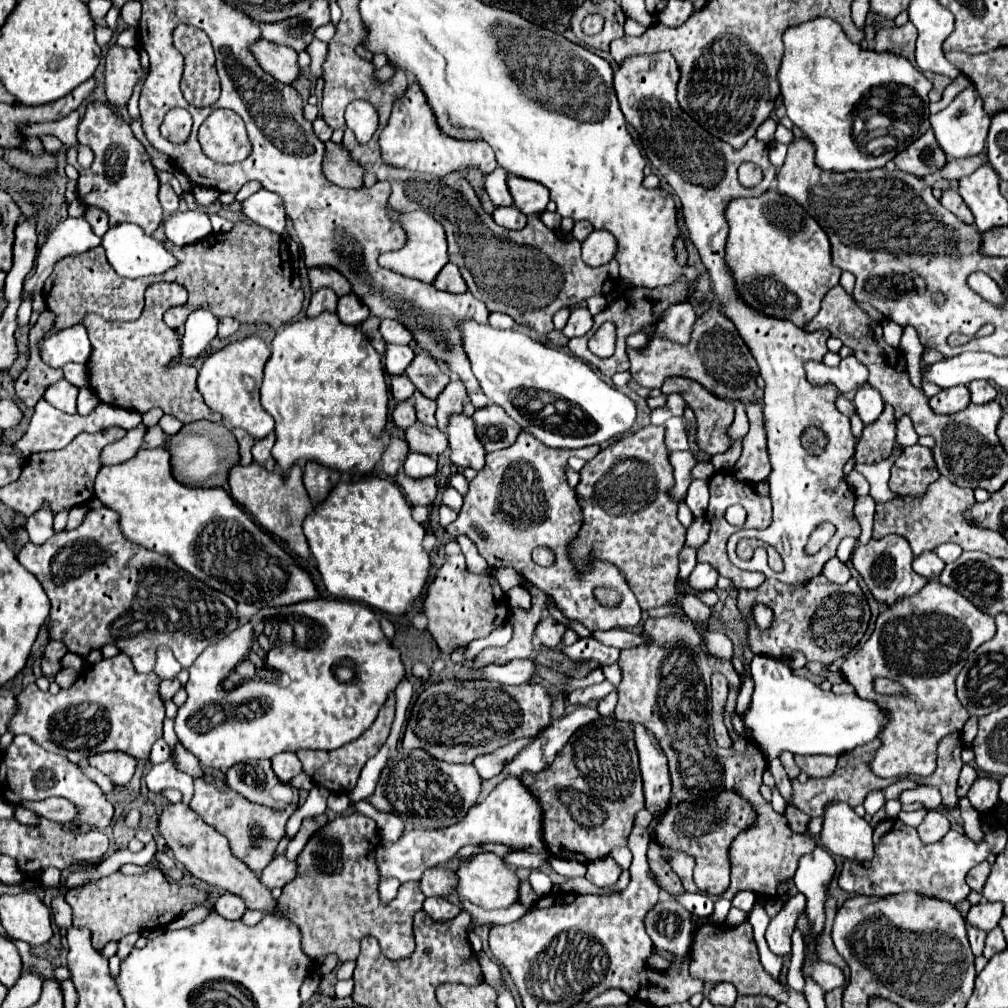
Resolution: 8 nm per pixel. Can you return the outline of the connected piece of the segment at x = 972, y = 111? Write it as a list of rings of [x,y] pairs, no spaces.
[[[966,88],[948,108],[938,114],[930,114],[930,124],[940,148],[948,158],[970,158],[984,150],[990,118],[992,116],[986,116],[986,112],[982,112],[982,100],[978,100],[974,88]]]

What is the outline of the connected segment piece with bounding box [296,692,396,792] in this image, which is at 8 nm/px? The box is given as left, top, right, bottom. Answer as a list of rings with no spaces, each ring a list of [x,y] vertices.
[[[394,692],[388,696],[386,704],[380,708],[378,712],[378,718],[374,720],[374,724],[356,740],[344,744],[342,748],[338,750],[298,750],[296,756],[298,760],[302,762],[302,770],[322,788],[330,790],[330,792],[350,792],[358,778],[360,778],[360,772],[366,764],[366,760],[370,760],[372,756],[378,754],[380,746],[386,742],[388,738],[388,732],[390,732],[390,724],[392,724],[392,718],[394,718],[394,704],[396,704],[396,696]]]

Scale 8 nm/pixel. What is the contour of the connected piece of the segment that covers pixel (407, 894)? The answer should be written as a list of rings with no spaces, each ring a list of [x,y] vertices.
[[[352,814],[352,816],[338,816],[330,820],[320,832],[316,832],[306,848],[300,852],[298,860],[298,876],[286,884],[282,890],[282,896],[276,900],[276,912],[278,916],[298,924],[302,928],[304,938],[304,952],[312,958],[324,958],[328,954],[336,954],[340,962],[356,960],[360,952],[360,940],[364,936],[374,936],[380,942],[382,954],[390,960],[404,960],[414,952],[414,914],[422,910],[424,892],[420,888],[420,882],[406,882],[400,886],[398,896],[390,904],[380,904],[378,900],[378,870],[374,864],[374,850],[380,844],[376,824],[374,820],[366,818],[364,814]]]

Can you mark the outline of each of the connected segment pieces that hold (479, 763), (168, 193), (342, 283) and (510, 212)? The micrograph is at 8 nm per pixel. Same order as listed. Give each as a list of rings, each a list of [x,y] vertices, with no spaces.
[[[534,736],[532,738],[518,738],[518,740],[514,740],[514,742],[510,742],[510,744],[502,746],[502,748],[498,748],[498,750],[486,754],[486,756],[478,756],[474,760],[474,766],[476,766],[478,774],[482,776],[482,780],[488,780],[488,778],[494,778],[494,776],[502,774],[502,770],[506,768],[506,764],[510,764],[512,758],[522,748],[526,748],[532,742],[534,742]]]
[[[160,184],[160,202],[166,214],[174,214],[178,210],[178,202],[180,198],[176,196],[176,192],[172,190],[170,184]]]
[[[310,268],[308,270],[312,292],[318,292],[320,288],[332,288],[338,296],[344,296],[350,292],[348,280],[334,268]]]
[[[508,206],[508,208],[496,208],[492,212],[492,218],[498,226],[508,228],[508,230],[522,230],[526,226],[526,216],[516,208],[516,206]]]

